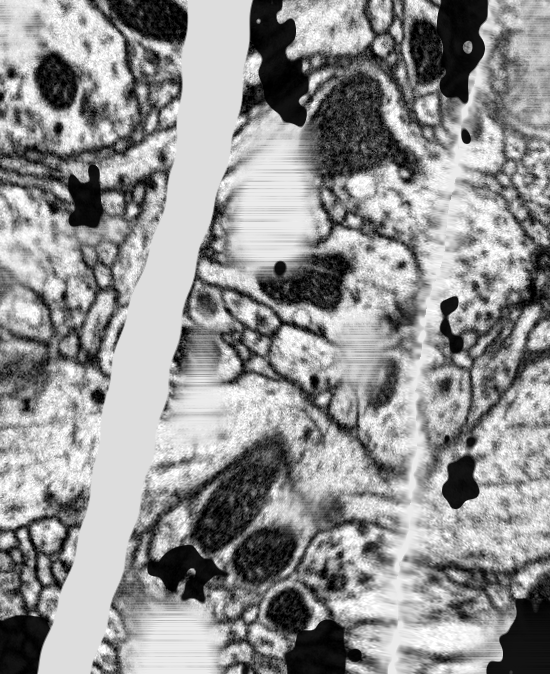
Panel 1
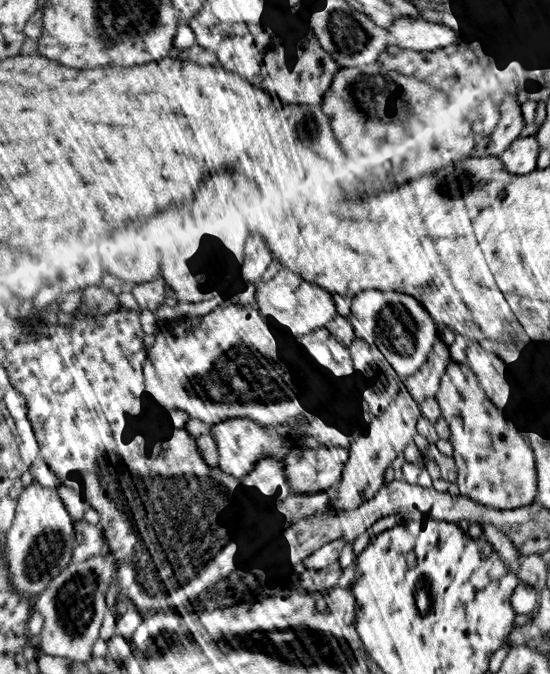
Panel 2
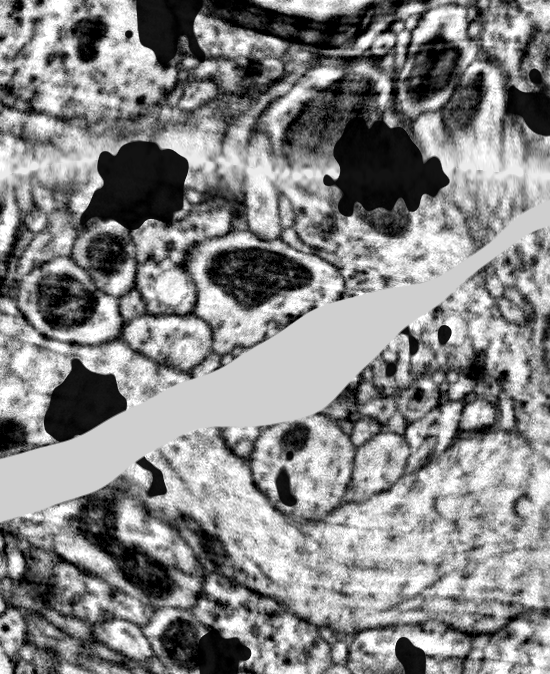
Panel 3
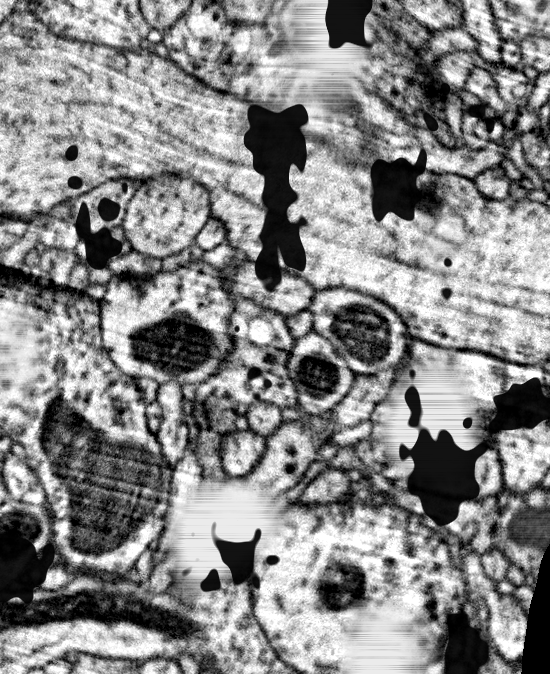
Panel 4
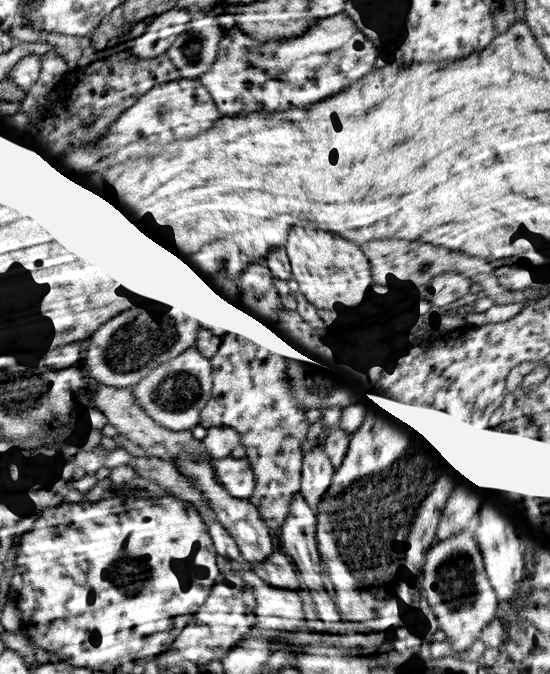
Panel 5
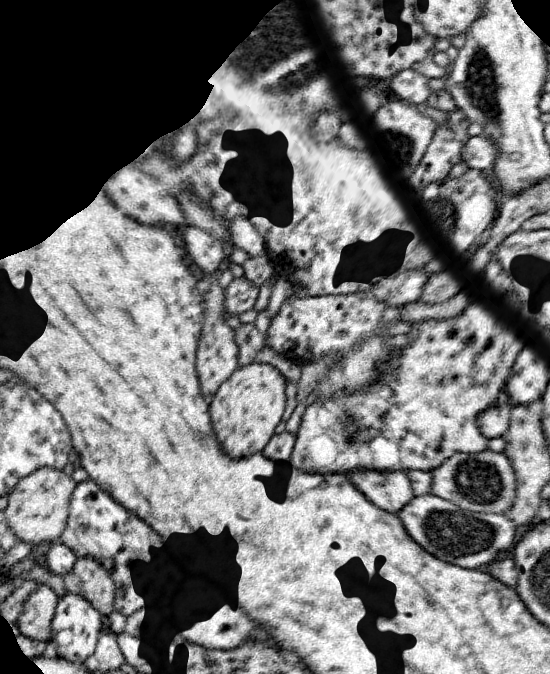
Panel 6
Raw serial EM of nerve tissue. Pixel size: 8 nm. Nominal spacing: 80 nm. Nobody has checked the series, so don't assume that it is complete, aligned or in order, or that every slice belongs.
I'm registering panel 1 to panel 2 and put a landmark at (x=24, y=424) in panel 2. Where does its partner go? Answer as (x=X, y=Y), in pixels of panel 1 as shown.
(x=521, y=213)

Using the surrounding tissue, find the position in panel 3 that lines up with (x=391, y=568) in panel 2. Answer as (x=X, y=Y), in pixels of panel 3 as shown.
(x=125, y=70)

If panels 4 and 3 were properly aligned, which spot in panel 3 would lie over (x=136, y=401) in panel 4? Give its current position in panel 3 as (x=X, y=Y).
(x=304, y=232)

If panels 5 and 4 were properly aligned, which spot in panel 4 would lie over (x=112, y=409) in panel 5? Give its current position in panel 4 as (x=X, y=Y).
(x=371, y=402)

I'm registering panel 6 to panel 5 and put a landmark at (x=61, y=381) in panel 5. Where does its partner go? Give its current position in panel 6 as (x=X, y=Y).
(x=533, y=557)

